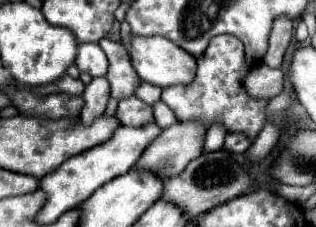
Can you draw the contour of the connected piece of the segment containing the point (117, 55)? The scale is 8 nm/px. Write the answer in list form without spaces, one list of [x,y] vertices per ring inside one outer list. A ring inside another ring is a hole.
[[[103,38],[99,42],[99,46],[105,50],[105,54],[109,58],[107,80],[111,84],[111,96],[115,100],[123,100],[127,96],[133,96],[135,88],[141,84],[141,78],[135,74],[131,60],[127,56],[127,50],[123,50],[123,44]]]

